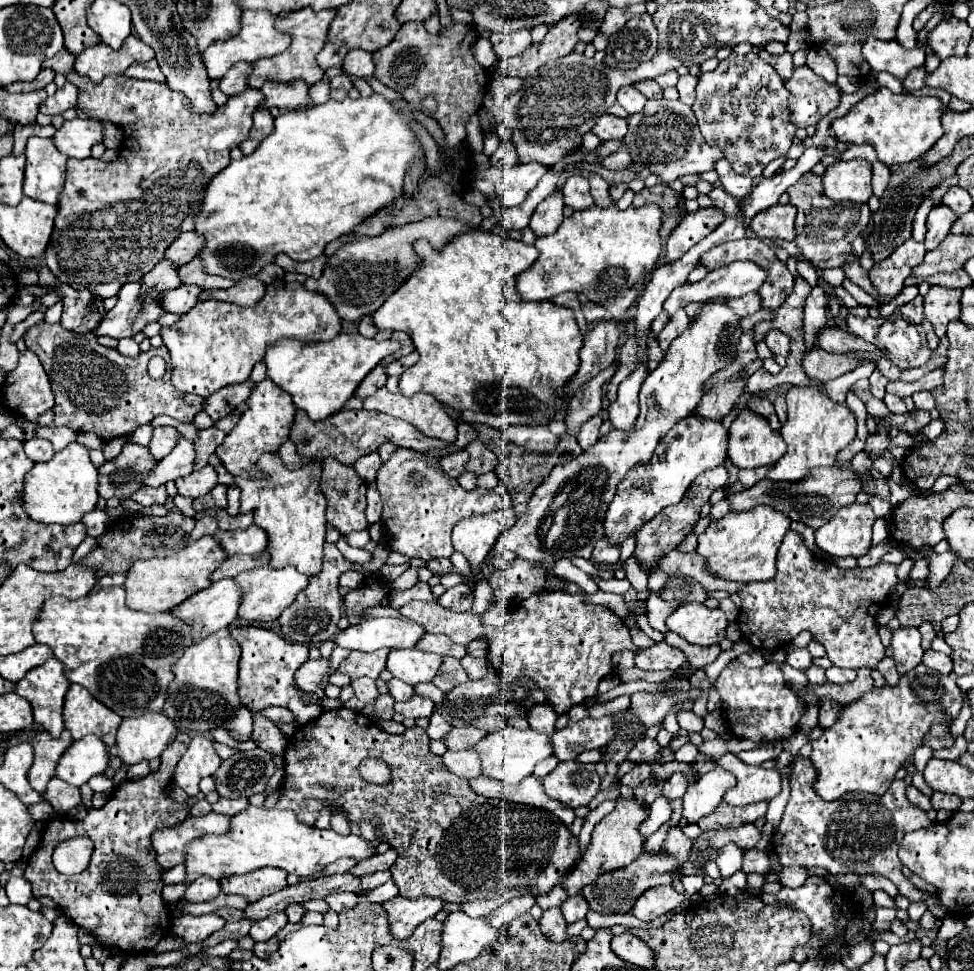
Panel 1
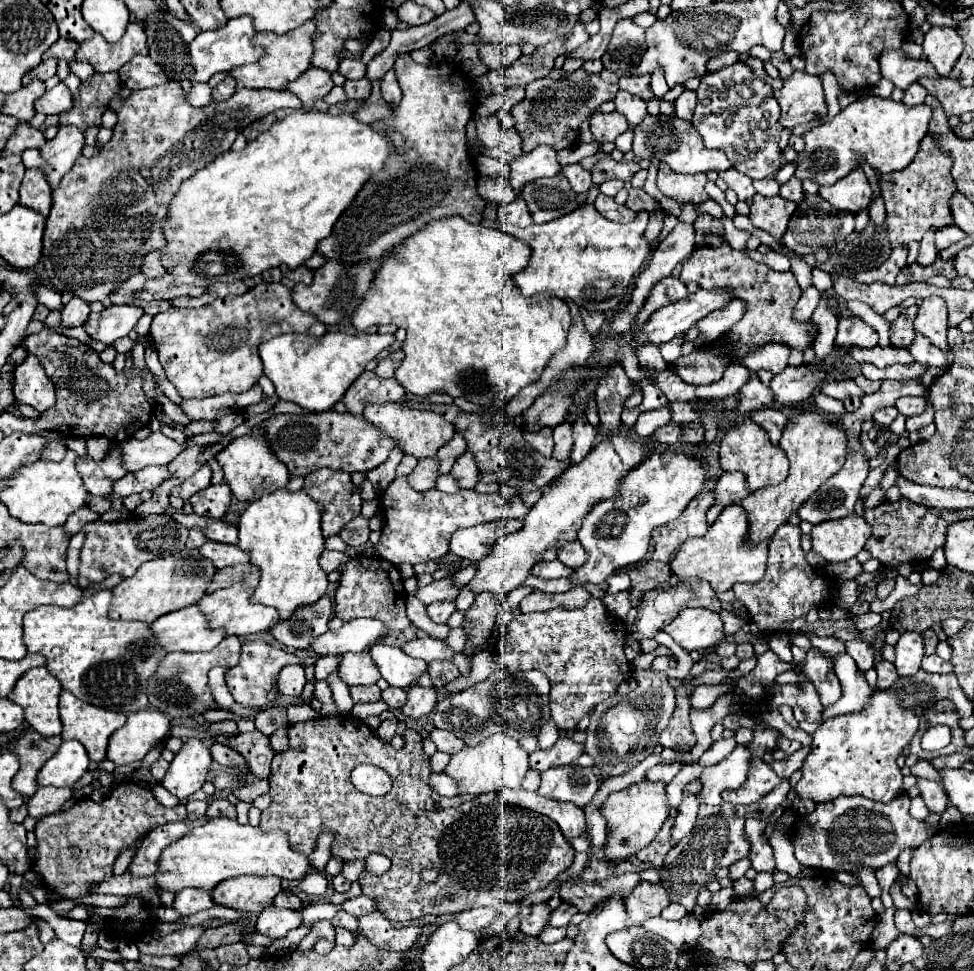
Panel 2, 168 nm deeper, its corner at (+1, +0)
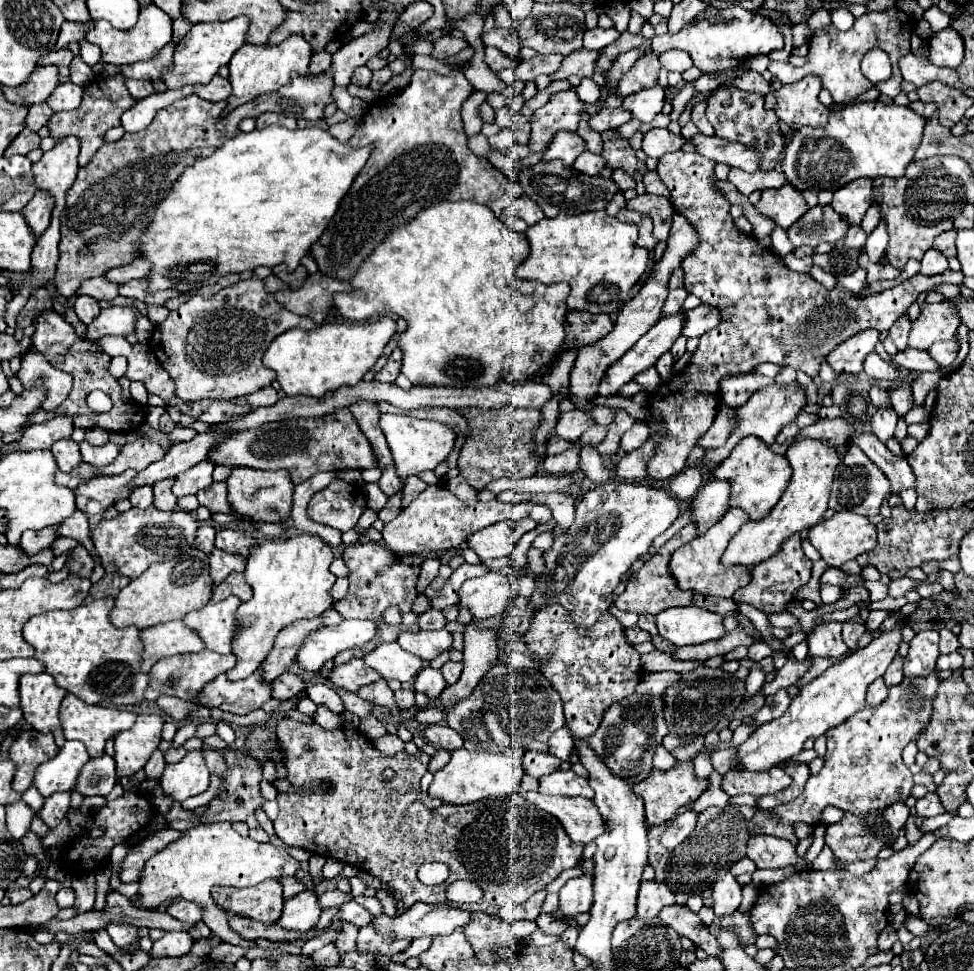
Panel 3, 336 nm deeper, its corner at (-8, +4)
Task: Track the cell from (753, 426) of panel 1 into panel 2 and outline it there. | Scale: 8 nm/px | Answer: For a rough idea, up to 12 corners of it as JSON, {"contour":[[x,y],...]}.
{"contour":[[752,420],[720,444],[720,468],[742,472],[748,490],[780,484],[788,458]]}

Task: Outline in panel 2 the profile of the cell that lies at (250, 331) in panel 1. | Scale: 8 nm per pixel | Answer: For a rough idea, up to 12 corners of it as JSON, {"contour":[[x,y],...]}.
{"contour":[[262,282],[150,326],[188,400],[252,388],[258,346],[326,326]]}

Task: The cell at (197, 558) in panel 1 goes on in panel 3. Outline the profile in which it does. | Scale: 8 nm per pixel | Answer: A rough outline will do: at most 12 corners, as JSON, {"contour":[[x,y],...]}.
{"contour":[[209,556],[149,566],[115,598],[111,622],[177,620],[211,600]]}

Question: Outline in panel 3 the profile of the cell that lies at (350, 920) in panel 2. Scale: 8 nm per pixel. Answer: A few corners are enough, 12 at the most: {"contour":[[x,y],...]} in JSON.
{"contour":[[343,922],[341,932],[335,940],[339,952],[355,948],[357,926]]}

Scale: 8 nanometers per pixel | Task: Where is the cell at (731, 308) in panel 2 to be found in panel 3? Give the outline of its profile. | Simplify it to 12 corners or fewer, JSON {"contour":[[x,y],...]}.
{"contour":[[697,306],[685,314],[683,336],[703,336],[721,312]]}

